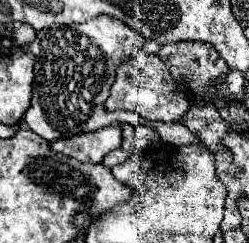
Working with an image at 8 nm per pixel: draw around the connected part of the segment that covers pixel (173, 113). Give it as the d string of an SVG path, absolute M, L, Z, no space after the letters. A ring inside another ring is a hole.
M139 51L129 61L121 63L117 69L117 79L111 87L111 95L105 101L107 111L125 109L133 111L149 121L179 121L189 111L189 99L183 93L183 89L171 79L165 63L157 55L147 55Z

